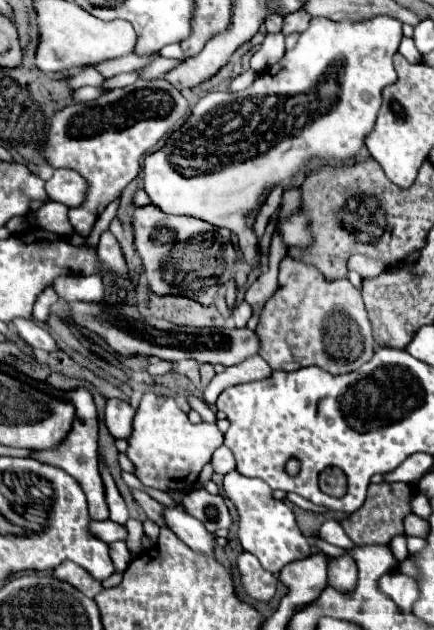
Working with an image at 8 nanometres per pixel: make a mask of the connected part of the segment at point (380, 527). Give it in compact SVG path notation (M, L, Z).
M371 483L367 487L367 499L359 511L341 521L345 533L357 545L377 545L389 543L395 535L403 533L403 519L411 513L411 497L417 487L411 483Z

